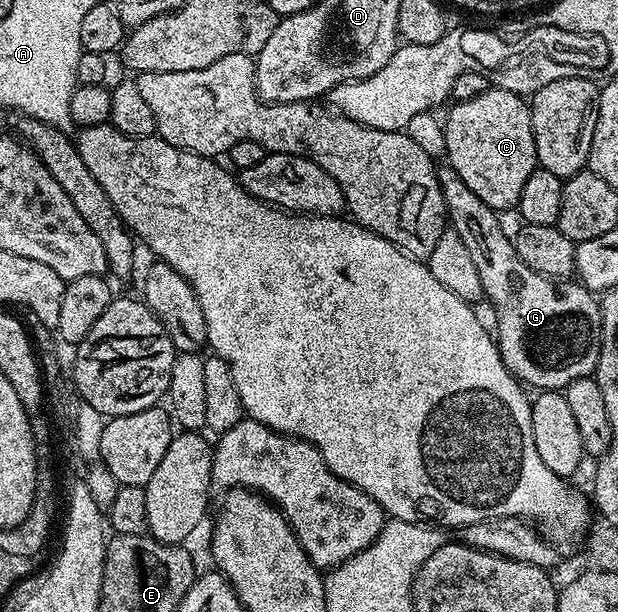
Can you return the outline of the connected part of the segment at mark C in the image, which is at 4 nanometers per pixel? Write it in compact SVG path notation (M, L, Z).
M491 86L485 94L452 103L450 108L443 128L446 163L461 174L465 186L469 186L481 202L496 210L514 209L529 174L537 167L528 101L509 90Z

